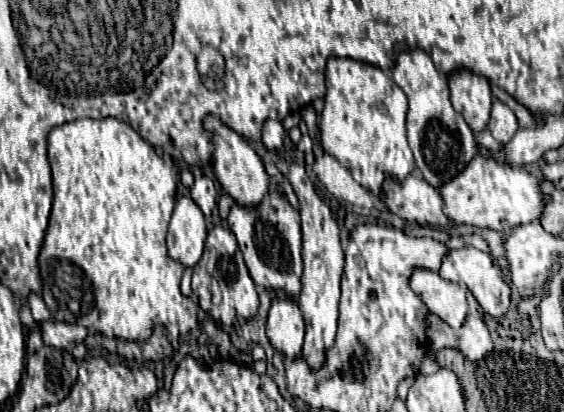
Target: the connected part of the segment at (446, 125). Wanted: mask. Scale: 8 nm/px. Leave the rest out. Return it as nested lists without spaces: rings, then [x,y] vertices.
[[[406,51],[398,55],[392,77],[396,85],[408,97],[408,117],[406,117],[406,133],[408,145],[414,153],[416,165],[422,171],[426,183],[432,187],[440,187],[454,175],[458,175],[468,161],[476,155],[476,139],[472,129],[466,125],[464,117],[454,111],[448,95],[446,77],[442,77],[432,59],[424,51]]]

